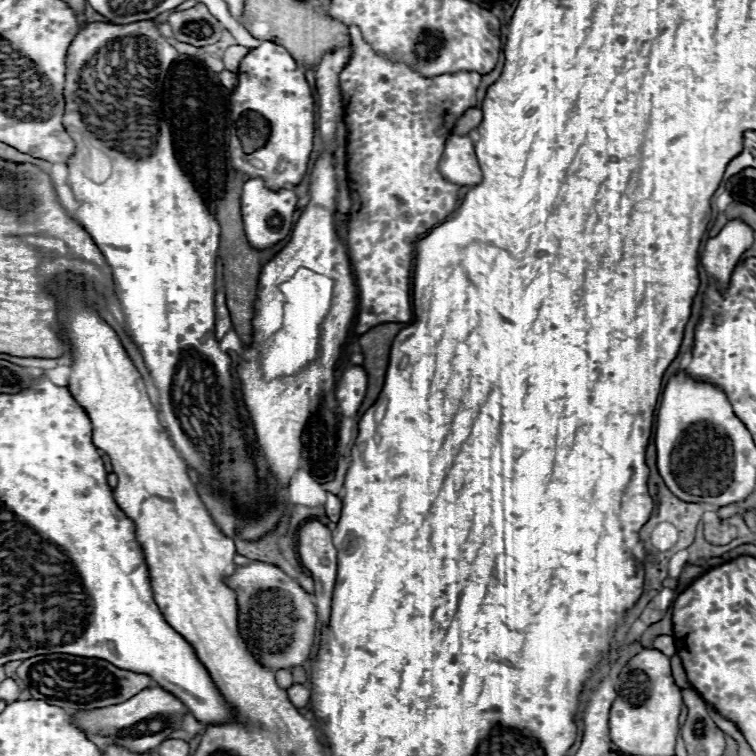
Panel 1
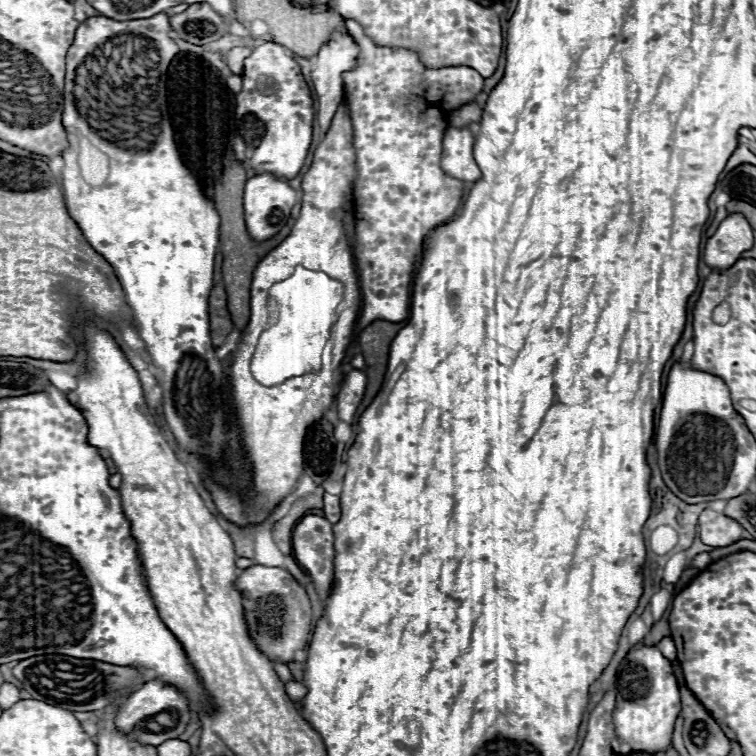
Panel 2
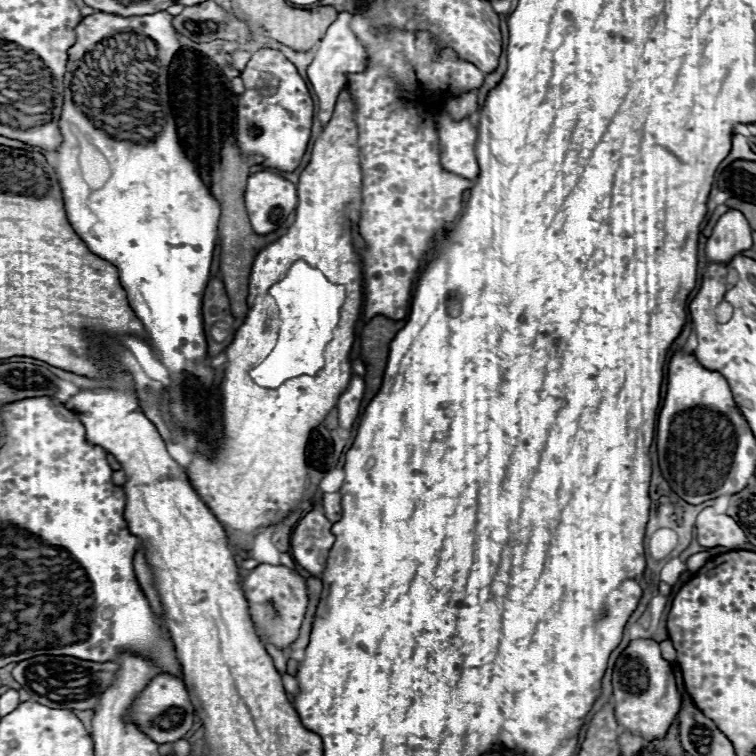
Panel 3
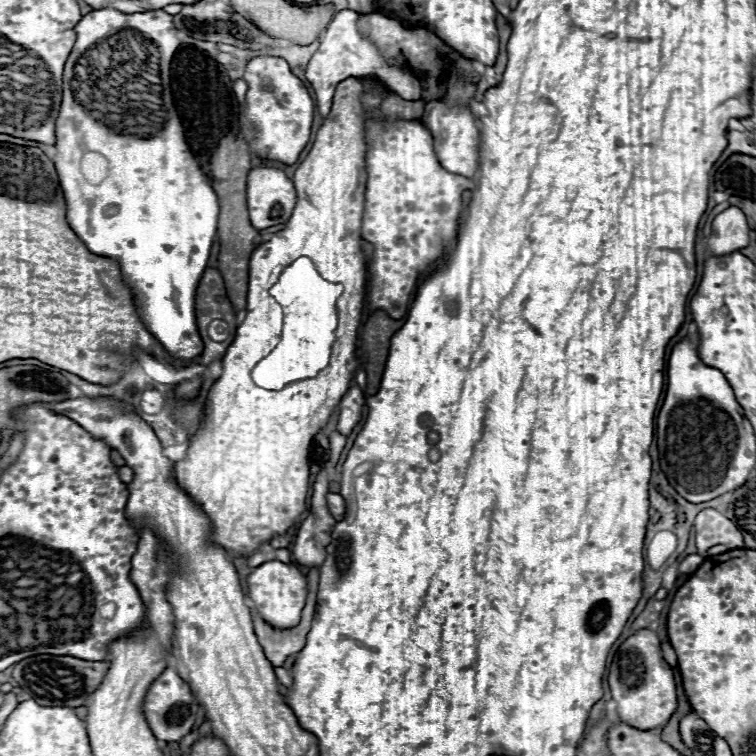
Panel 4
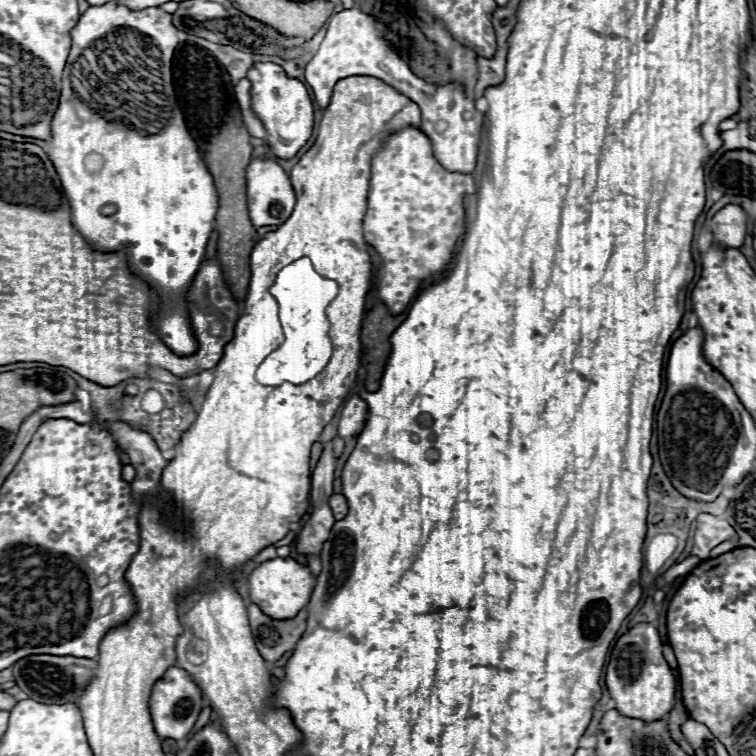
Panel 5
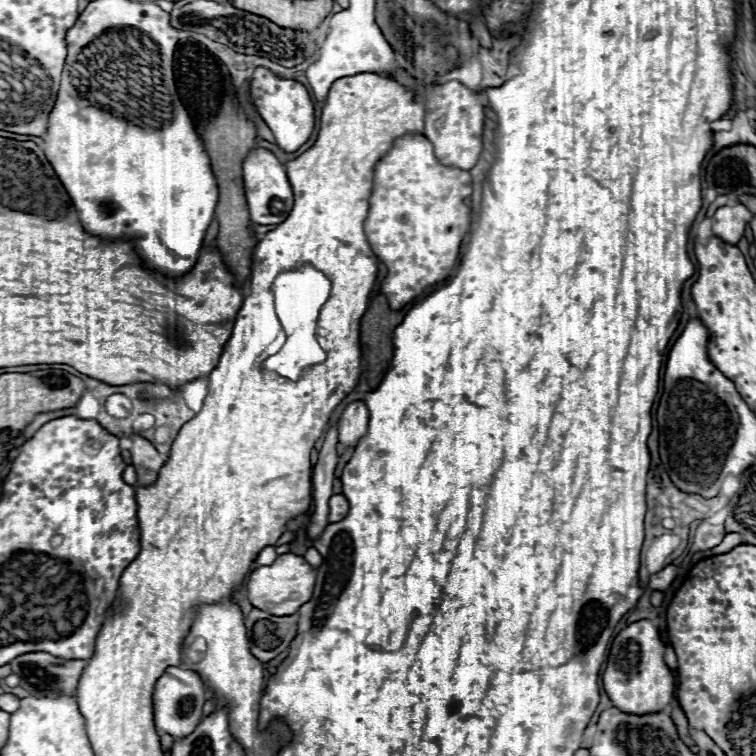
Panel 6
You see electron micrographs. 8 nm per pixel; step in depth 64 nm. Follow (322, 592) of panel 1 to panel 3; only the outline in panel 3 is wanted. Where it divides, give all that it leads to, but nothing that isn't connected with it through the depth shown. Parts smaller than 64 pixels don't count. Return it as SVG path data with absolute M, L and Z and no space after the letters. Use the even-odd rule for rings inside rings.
M314 504L312 512L308 512L298 522L292 534L290 554L312 576L322 576L326 568L328 552L334 544L334 536L330 534L330 528L332 522L324 516L322 504Z

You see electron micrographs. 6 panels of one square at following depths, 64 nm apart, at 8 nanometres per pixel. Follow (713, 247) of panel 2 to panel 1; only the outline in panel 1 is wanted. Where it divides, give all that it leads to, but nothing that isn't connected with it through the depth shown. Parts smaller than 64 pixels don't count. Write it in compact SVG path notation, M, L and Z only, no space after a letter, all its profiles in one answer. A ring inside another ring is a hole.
M728 220L718 236L708 238L700 262L706 272L716 278L720 288L728 284L734 266L740 262L742 254L752 246L752 234L754 230L742 220Z

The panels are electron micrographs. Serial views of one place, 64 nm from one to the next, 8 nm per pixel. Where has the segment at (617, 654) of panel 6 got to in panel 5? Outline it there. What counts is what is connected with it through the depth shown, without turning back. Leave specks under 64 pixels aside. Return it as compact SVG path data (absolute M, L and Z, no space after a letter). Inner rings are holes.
M636 624L618 638L606 668L606 688L616 702L616 710L624 716L654 722L672 710L676 698L676 678L662 656L662 640L652 624Z

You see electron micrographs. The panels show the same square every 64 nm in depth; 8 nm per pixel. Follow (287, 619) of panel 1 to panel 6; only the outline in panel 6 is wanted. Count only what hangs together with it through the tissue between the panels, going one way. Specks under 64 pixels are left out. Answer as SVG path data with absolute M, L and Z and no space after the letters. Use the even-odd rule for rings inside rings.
M282 554L272 564L256 568L248 578L248 600L252 606L260 606L260 610L268 610L270 614L290 616L296 614L302 604L312 596L316 580L316 570L296 554Z

